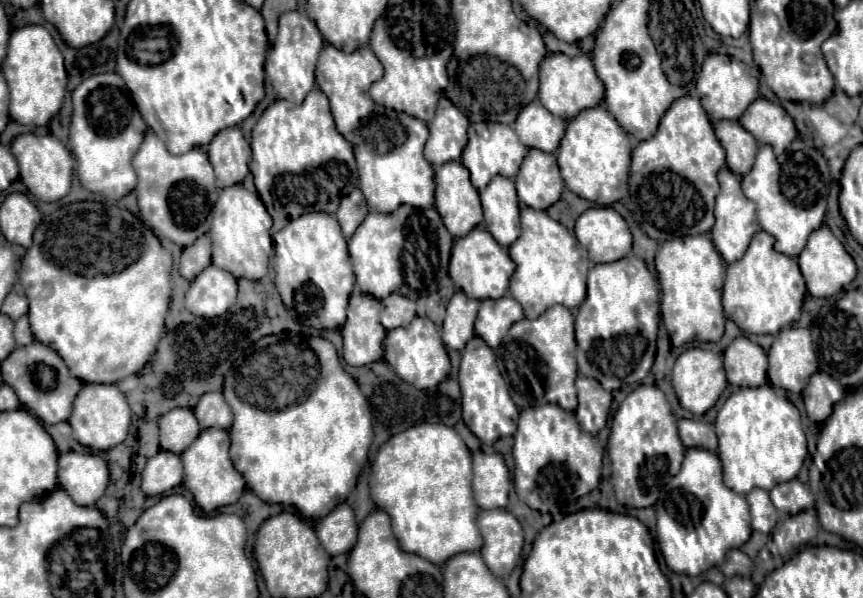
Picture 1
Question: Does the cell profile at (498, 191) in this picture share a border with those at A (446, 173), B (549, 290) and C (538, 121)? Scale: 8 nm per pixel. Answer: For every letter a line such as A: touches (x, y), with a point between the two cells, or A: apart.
A: touches (481, 206)
B: touches (520, 227)
C: apart

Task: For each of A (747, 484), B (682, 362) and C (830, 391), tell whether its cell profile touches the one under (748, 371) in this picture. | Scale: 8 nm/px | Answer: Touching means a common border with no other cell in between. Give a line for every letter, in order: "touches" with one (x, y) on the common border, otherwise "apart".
A: touches (749, 387)
B: touches (724, 370)
C: apart

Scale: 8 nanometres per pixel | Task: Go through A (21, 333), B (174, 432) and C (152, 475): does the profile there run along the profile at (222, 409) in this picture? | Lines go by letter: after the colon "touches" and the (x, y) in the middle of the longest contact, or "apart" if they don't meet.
A: apart
B: touches (196, 419)
C: apart

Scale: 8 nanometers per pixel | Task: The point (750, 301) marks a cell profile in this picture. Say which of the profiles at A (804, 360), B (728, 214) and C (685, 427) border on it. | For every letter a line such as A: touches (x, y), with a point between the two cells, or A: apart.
A: touches (783, 328)
B: touches (747, 248)
C: apart

